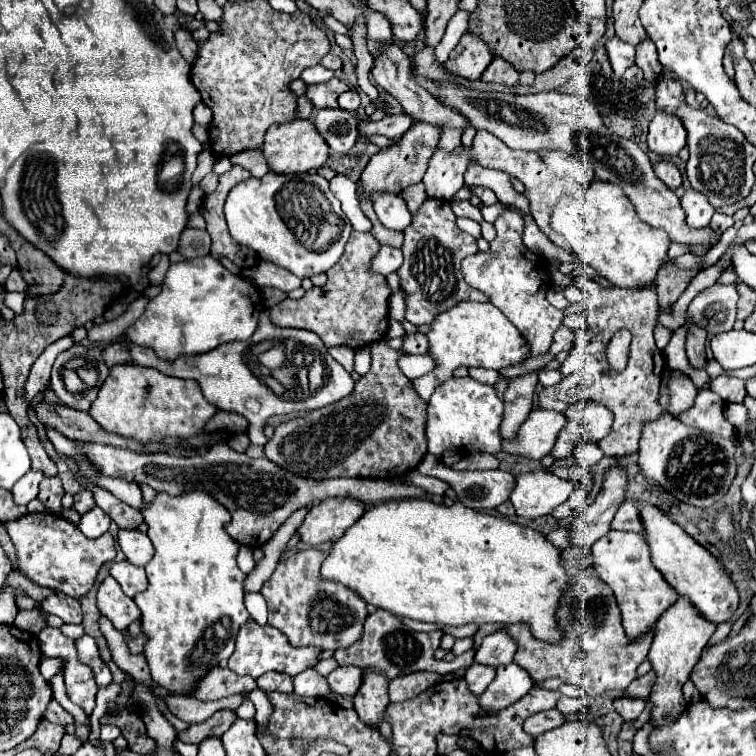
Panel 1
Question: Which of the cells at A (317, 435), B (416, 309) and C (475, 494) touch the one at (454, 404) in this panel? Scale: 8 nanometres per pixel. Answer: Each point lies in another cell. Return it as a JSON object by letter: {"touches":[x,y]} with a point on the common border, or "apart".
{"A":{"touches":[425,427]},"B":"apart","C":{"touches":[434,455]}}

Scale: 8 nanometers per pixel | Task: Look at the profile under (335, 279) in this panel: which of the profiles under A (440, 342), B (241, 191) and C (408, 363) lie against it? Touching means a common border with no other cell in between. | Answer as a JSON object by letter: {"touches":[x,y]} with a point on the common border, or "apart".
{"A":"apart","B":{"touches":[342,252]},"C":"apart"}

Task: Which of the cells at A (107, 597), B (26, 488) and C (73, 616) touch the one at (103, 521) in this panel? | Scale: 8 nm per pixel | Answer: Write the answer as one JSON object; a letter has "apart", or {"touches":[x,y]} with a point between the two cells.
{"A":"apart","B":"apart","C":"apart"}

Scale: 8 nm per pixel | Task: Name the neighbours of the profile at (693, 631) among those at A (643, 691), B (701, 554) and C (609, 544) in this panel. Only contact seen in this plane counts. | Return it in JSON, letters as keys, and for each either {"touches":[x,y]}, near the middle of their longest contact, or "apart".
{"A":{"touches":[653,683]},"B":{"touches":[697,610]},"C":{"touches":[663,613]}}

